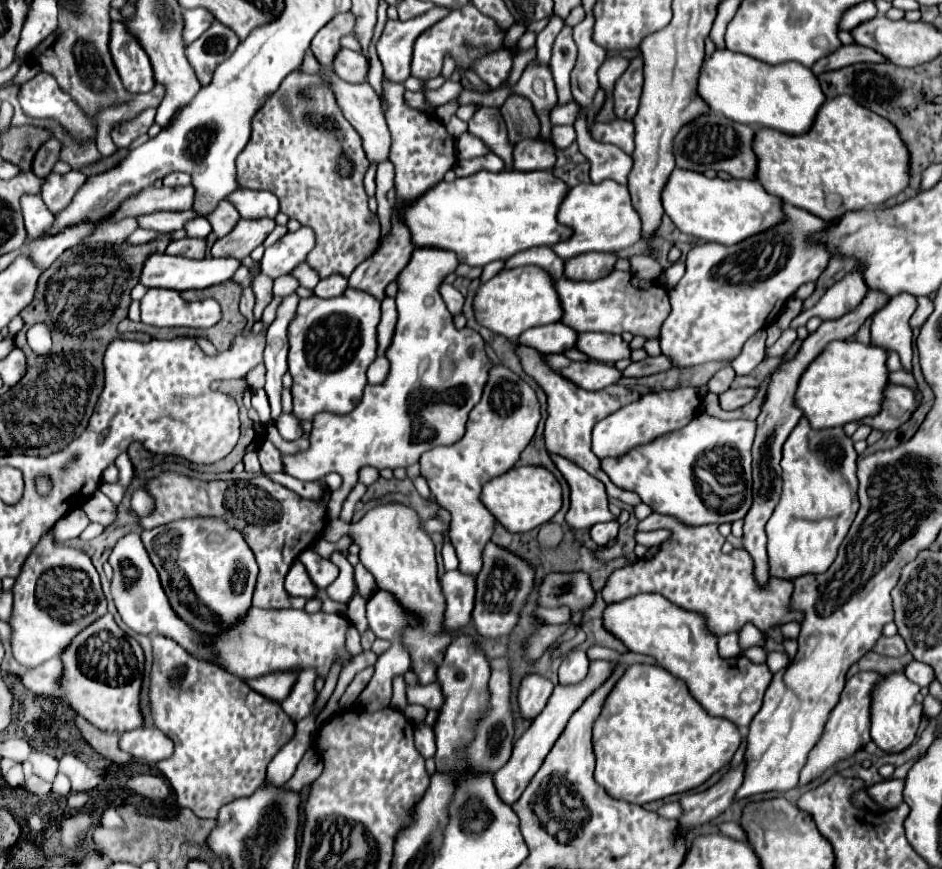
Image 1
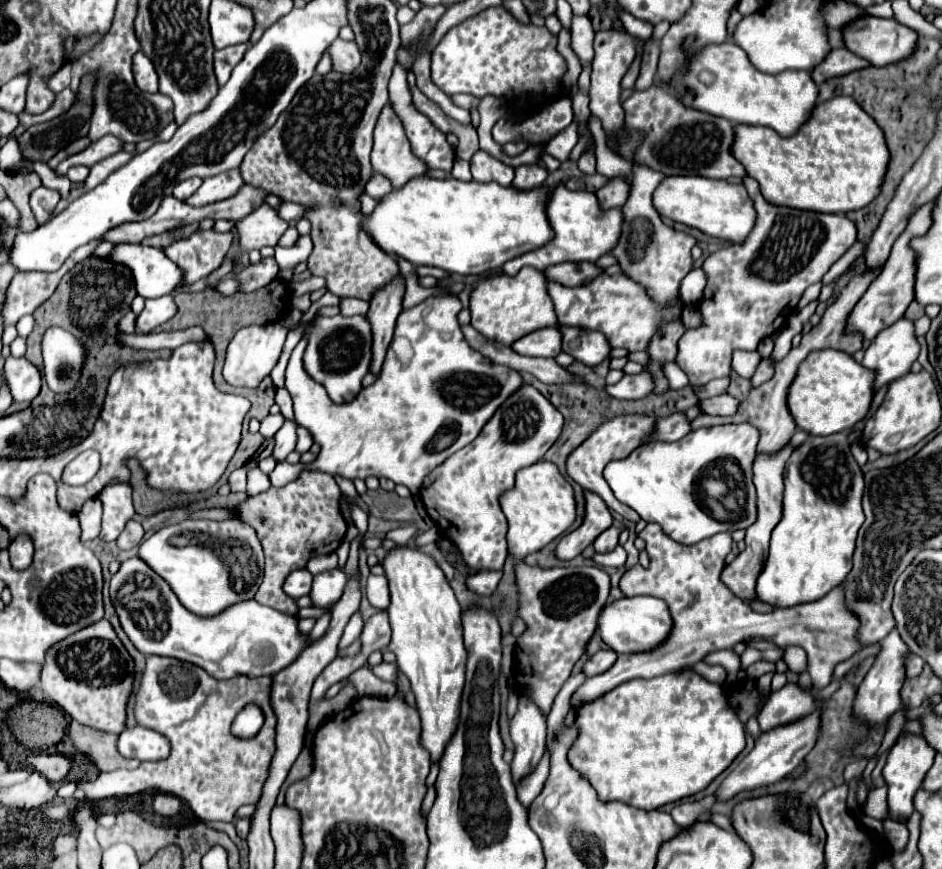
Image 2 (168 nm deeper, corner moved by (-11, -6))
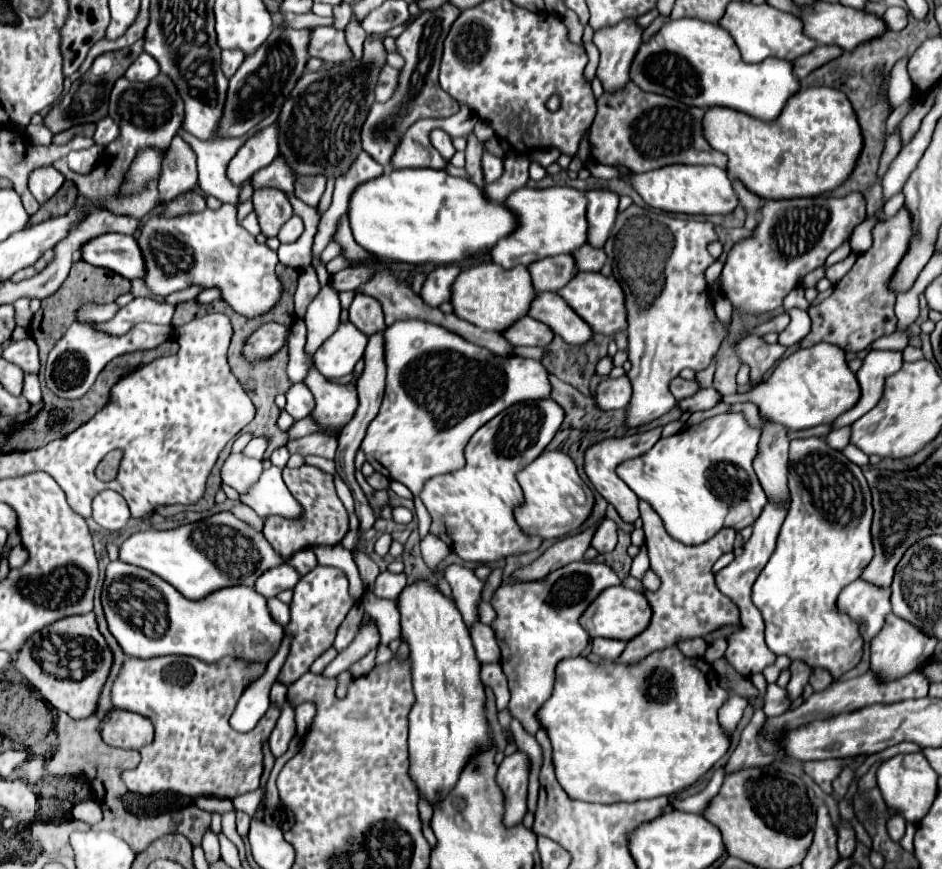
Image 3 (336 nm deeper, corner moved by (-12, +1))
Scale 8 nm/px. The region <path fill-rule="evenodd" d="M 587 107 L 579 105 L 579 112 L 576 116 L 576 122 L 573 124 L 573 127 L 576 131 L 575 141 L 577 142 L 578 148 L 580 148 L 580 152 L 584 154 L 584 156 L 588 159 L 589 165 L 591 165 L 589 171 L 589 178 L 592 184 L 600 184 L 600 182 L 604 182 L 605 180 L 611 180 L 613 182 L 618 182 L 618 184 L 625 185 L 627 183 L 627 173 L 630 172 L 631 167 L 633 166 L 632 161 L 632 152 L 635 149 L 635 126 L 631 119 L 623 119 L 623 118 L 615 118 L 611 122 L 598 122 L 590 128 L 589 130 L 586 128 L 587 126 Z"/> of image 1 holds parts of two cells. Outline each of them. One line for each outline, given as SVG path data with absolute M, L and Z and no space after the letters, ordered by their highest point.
M579 105L579 112L573 127L576 131L575 141L580 152L588 159L591 165L589 178L592 184L600 184L605 180L627 183L627 173L633 166L632 156L626 155L622 149L608 143L594 141L587 126L587 107Z
M615 118L611 122L598 122L590 128L594 141L608 143L632 155L635 149L635 126L631 119Z

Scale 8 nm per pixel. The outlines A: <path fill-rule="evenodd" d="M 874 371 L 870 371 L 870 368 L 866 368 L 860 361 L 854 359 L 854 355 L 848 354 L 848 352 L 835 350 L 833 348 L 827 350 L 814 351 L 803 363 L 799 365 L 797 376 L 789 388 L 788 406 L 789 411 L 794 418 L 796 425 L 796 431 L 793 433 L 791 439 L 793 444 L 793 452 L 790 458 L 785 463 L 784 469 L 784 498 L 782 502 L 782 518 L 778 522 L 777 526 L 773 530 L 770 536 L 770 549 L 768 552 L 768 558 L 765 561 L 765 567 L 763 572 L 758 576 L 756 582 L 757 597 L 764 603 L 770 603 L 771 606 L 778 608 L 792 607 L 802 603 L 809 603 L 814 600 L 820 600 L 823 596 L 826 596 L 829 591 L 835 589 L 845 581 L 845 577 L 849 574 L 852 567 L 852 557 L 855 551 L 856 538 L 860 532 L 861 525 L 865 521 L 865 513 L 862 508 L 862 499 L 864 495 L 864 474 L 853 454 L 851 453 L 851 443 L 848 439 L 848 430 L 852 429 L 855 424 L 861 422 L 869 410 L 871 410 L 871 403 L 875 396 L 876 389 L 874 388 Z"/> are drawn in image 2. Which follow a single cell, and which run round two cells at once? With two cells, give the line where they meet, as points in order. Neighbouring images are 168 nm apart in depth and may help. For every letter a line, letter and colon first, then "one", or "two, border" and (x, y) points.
A: two, border (796, 429), (800, 428), (814, 435), (829, 435), (843, 430), (847, 431)

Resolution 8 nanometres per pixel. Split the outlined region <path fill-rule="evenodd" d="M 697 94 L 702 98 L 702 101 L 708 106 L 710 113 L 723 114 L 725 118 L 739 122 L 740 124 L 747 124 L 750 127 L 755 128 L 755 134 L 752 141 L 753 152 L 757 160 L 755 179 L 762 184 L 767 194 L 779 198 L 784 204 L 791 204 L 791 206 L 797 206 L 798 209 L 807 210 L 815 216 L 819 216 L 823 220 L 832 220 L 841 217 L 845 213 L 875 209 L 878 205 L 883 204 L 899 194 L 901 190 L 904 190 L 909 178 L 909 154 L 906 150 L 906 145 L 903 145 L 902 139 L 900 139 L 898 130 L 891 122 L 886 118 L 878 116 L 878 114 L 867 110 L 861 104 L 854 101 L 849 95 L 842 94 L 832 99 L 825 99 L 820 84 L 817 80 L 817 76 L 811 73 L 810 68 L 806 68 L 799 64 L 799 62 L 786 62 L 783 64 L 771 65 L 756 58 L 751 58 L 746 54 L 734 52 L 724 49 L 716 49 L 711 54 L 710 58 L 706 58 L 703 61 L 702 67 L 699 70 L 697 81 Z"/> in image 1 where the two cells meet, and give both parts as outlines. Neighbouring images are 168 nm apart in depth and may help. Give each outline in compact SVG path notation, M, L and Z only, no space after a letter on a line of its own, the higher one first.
M716 49L710 58L703 61L697 81L697 94L708 106L710 113L723 114L725 118L747 124L750 127L773 128L784 134L804 134L814 123L816 113L825 101L817 76L799 62L771 65L746 54L724 49Z
M846 94L825 99L812 127L804 134L784 134L773 128L758 127L752 146L757 160L755 179L762 184L767 194L827 221L845 213L875 209L888 198L899 194L910 181L909 154L898 130L886 118L867 110Z

